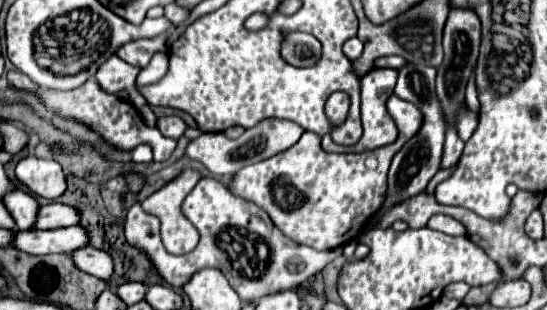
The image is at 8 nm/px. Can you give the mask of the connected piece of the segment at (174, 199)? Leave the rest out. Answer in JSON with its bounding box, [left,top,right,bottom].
[142,170,200,254]

